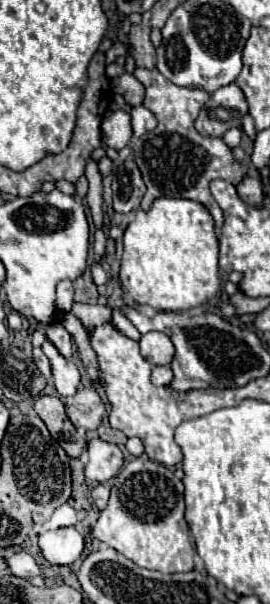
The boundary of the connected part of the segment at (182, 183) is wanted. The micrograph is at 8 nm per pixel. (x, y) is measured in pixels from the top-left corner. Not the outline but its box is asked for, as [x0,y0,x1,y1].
[135,68,247,232]

